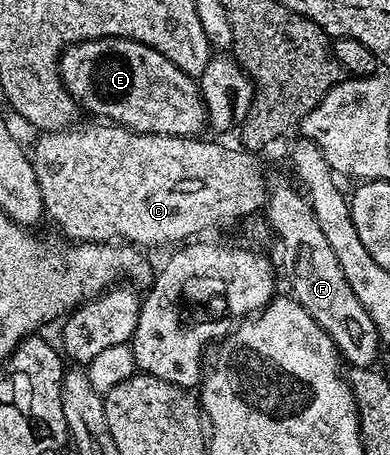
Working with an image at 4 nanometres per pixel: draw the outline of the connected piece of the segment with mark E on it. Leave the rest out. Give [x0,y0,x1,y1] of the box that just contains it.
[60,37,206,138]

